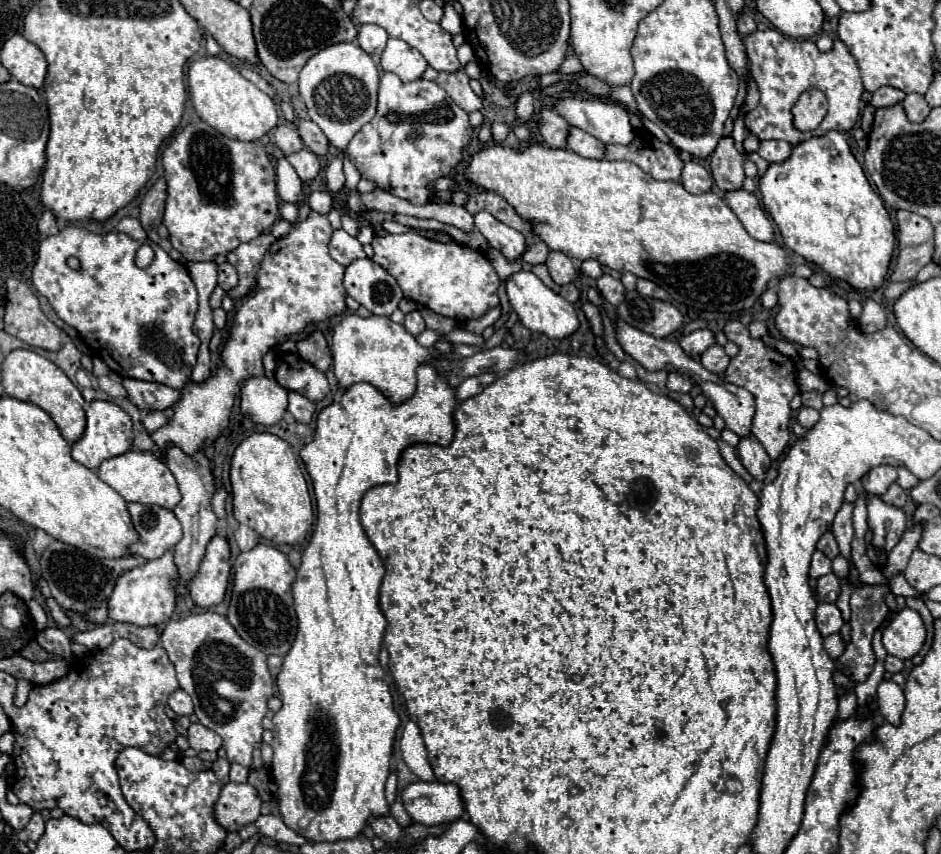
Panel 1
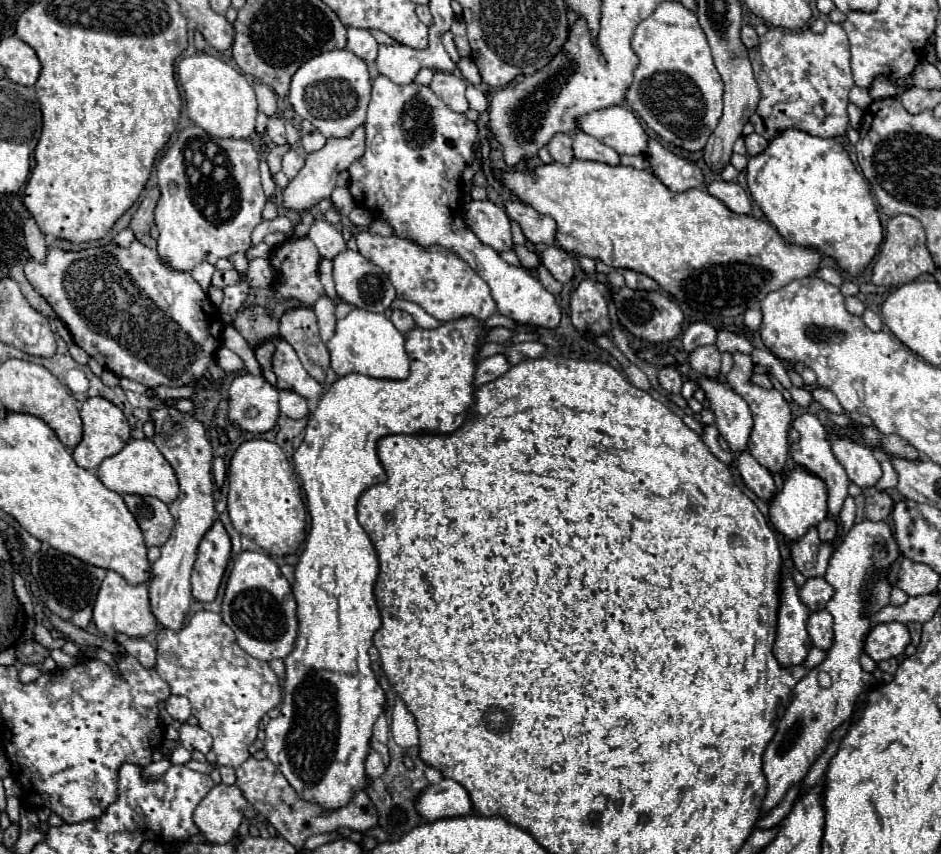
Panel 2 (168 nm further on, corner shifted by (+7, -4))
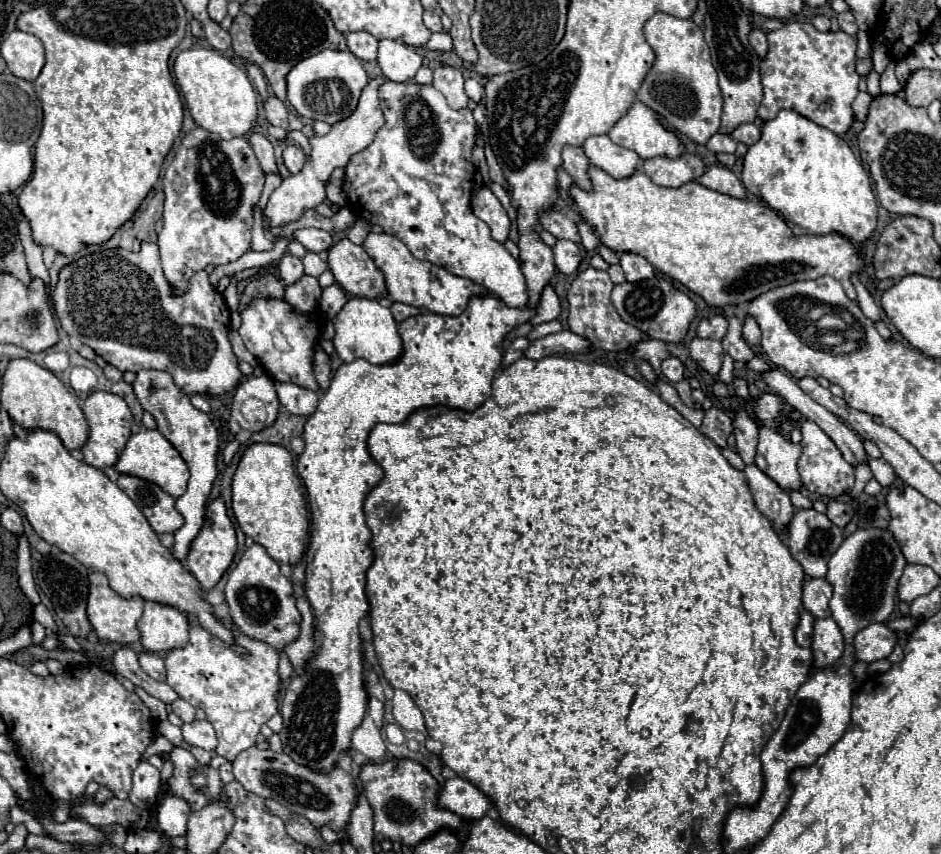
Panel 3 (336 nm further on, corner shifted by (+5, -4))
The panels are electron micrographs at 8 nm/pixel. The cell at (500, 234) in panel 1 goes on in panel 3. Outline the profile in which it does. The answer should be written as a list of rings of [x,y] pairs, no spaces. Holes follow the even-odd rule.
[[[483,185],[477,191],[473,191],[471,209],[479,219],[483,219],[491,227],[491,235],[493,235],[495,241],[499,241],[499,243],[507,241],[509,229],[511,229],[511,221],[507,217],[507,211],[499,203],[499,199],[491,193],[489,187]]]

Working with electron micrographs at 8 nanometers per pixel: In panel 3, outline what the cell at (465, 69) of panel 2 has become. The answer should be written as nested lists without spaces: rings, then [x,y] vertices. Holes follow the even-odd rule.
[[[438,32],[433,33],[429,42],[423,46],[426,51],[446,51],[453,50],[453,42],[449,33]]]

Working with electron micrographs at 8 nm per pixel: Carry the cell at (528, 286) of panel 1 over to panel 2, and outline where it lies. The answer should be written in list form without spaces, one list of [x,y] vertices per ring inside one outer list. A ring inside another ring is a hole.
[[[379,75],[373,81],[373,93],[367,109],[365,121],[365,153],[359,161],[349,167],[351,185],[349,191],[357,205],[367,207],[379,215],[383,215],[395,229],[395,235],[403,239],[411,239],[419,245],[441,245],[457,255],[461,255],[491,287],[491,295],[499,307],[499,313],[513,319],[515,323],[529,327],[545,327],[555,329],[561,321],[561,309],[555,297],[523,267],[513,267],[505,263],[497,251],[483,245],[475,233],[465,225],[461,211],[461,171],[473,157],[473,143],[477,139],[477,125],[469,121],[463,113],[451,111],[429,87],[419,83],[395,85],[385,75]]]

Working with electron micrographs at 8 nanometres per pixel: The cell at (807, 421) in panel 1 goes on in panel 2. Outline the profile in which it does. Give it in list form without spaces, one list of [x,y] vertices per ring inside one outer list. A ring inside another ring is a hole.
[[[799,415],[795,421],[793,421],[793,429],[799,431],[799,441],[791,445],[789,453],[791,457],[795,459],[797,465],[803,465],[805,469],[809,469],[811,473],[819,475],[825,483],[827,483],[827,489],[829,489],[829,515],[831,519],[837,519],[839,513],[841,513],[841,507],[847,499],[847,485],[849,485],[849,479],[847,479],[847,473],[845,469],[841,467],[841,463],[835,459],[833,451],[831,451],[831,443],[827,441],[827,429],[821,425],[821,421],[815,417],[815,415]]]

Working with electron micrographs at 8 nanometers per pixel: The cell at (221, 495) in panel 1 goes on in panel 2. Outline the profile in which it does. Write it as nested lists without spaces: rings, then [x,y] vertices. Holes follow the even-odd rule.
[[[217,457],[217,459],[213,461],[213,479],[215,479],[217,489],[221,489],[223,479],[225,479],[225,463],[223,463],[221,457]]]

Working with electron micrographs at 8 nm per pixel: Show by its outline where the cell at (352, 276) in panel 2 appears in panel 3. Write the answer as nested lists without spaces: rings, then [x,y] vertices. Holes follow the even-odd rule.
[[[347,237],[337,241],[327,251],[327,263],[337,283],[353,297],[379,299],[387,295],[385,277],[375,267],[373,259],[361,245],[351,243]]]

